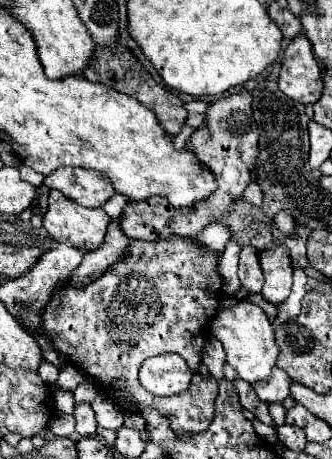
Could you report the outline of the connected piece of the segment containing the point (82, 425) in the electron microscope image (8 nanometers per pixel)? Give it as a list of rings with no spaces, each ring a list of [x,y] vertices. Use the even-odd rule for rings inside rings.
[[[79,404],[75,406],[75,422],[77,422],[77,432],[81,436],[95,436],[97,430],[97,420],[95,420],[95,412],[89,404]]]

